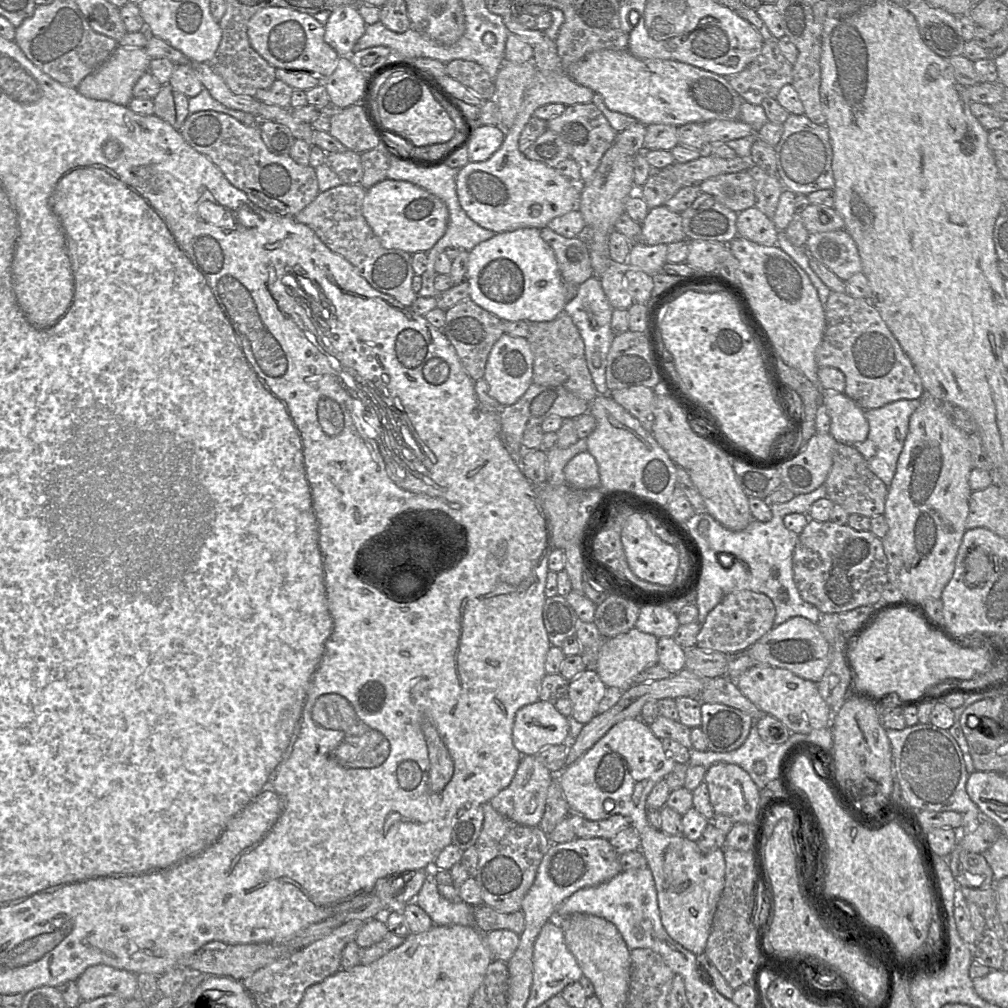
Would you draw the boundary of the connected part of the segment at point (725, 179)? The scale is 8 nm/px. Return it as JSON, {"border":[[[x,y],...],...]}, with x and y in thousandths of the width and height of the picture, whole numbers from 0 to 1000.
{"border":[[[740,170],[714,173],[695,181],[693,187],[730,211],[751,202],[748,180]]]}

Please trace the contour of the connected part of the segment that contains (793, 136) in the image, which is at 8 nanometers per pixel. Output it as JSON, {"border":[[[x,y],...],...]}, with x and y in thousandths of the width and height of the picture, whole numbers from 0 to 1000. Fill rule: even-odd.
{"border":[[[784,113],[777,122],[777,132],[768,148],[771,177],[777,188],[801,194],[813,188],[827,187],[825,147],[818,124],[805,121],[798,113]]]}

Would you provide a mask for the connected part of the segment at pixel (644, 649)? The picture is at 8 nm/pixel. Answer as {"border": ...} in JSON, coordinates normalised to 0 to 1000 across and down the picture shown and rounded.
{"border":[[[632,623],[598,635],[590,657],[590,665],[602,682],[612,682],[617,686],[630,679],[630,673],[640,664],[653,658],[653,633]]]}

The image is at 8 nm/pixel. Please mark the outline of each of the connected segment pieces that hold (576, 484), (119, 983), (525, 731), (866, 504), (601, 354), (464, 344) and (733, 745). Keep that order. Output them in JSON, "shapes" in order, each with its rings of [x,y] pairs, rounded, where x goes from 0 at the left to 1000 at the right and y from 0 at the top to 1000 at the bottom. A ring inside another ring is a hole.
{"shapes":[[[[583,447],[573,449],[565,455],[561,461],[559,469],[561,478],[568,484],[585,485],[595,483],[593,461]]],[[[103,956],[87,959],[75,975],[82,993],[106,987],[115,987],[124,993],[137,989],[137,973],[134,965]]],[[[543,695],[521,699],[511,709],[509,738],[518,750],[534,749],[541,741],[564,737],[564,716]]],[[[828,439],[825,463],[817,481],[820,494],[833,501],[841,510],[852,510],[862,514],[877,511],[881,483],[863,466],[847,442]]],[[[587,274],[572,285],[569,296],[563,299],[560,310],[563,312],[572,324],[579,339],[580,355],[592,391],[604,391],[601,382],[601,355],[608,338],[606,328],[606,314],[608,305],[605,303],[595,281],[594,276]]],[[[461,297],[441,309],[441,321],[438,328],[450,344],[462,370],[471,379],[479,375],[485,349],[500,330],[500,321],[467,297]]],[[[716,697],[695,698],[695,723],[701,732],[702,743],[723,746],[733,742],[741,733],[748,713],[741,707]]]]}

